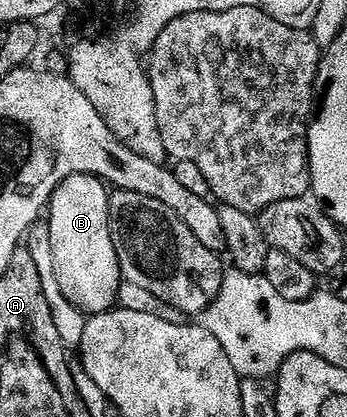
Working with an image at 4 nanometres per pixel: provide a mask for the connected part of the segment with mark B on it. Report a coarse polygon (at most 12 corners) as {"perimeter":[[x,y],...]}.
{"perimeter":[[79,173],[46,210],[56,282],[85,315],[120,300],[109,186]]}

